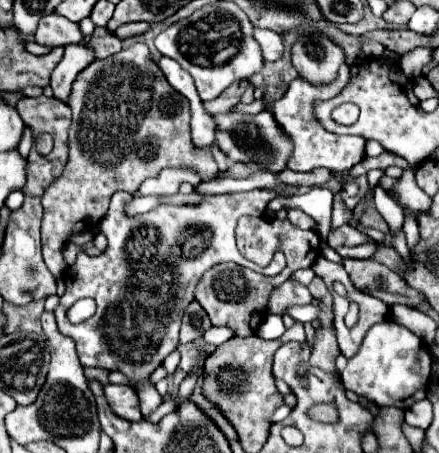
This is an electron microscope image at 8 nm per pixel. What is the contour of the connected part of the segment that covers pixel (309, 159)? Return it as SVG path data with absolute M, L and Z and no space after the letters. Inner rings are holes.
M343 68L333 84L327 84L321 88L313 88L303 78L295 78L289 84L287 94L281 100L277 100L275 106L271 108L271 112L275 112L275 120L279 120L281 128L293 138L293 144L295 144L295 152L289 164L291 170L311 172L313 168L323 166L323 168L329 168L331 172L347 172L351 166L359 164L365 158L365 140L361 136L339 136L339 134L327 132L313 114L317 100L329 100L337 96L349 84L349 80L351 80L349 68Z

